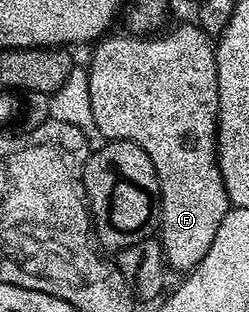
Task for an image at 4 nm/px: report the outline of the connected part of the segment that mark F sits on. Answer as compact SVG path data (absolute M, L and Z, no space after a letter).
M199 24L180 25L159 35L112 37L95 42L92 65L88 71L88 102L92 108L91 124L104 139L133 141L150 155L160 184L160 220L158 240L164 248L169 270L191 271L210 251L230 202L222 179L220 158L216 155L216 127L220 124L220 84L216 70L213 38Z

